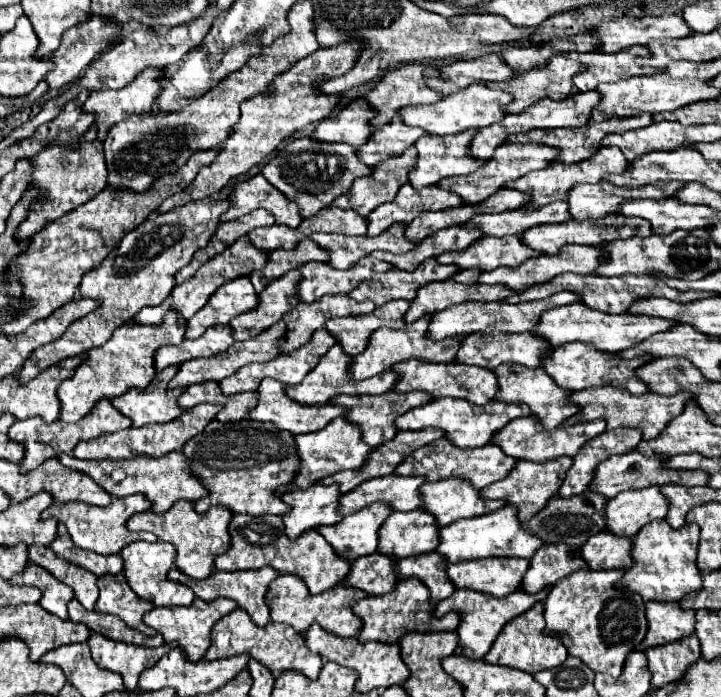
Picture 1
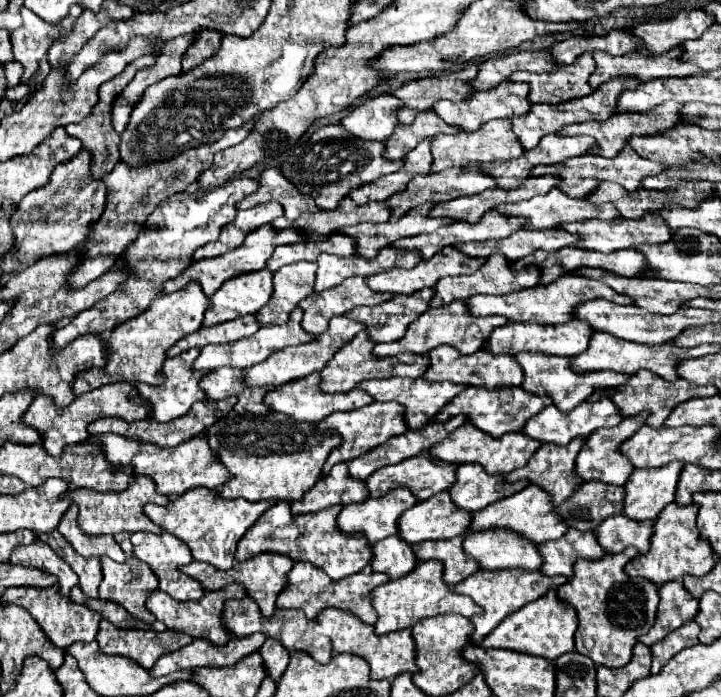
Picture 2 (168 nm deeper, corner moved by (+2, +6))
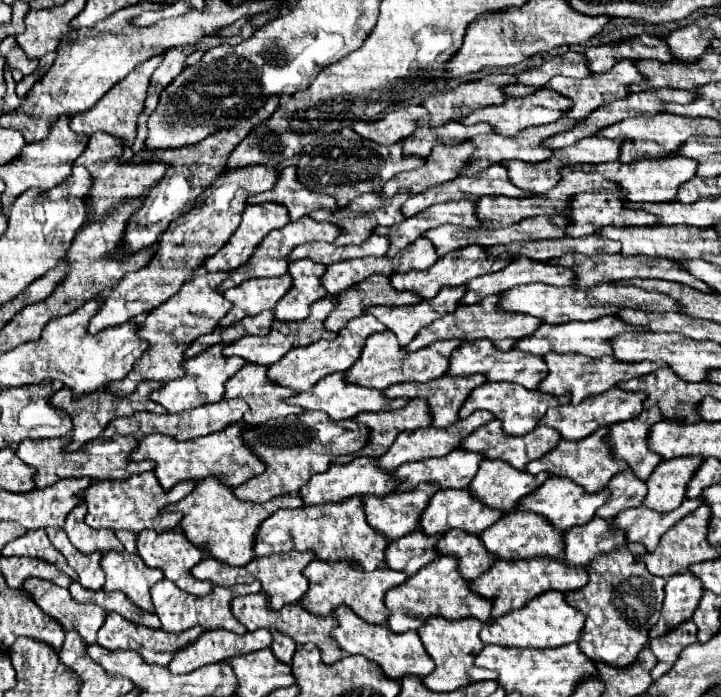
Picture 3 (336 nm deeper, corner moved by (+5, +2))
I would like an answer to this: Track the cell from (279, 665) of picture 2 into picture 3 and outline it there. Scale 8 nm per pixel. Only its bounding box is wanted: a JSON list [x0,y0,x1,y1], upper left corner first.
[270,632,296,664]

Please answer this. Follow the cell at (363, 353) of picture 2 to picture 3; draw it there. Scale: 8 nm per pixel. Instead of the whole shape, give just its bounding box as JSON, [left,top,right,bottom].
[344,330,460,390]

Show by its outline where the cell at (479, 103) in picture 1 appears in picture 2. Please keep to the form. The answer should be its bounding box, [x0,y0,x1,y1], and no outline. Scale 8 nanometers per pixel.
[433,82,531,132]

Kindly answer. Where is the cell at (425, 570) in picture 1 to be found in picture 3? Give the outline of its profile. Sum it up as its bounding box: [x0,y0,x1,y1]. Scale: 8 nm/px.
[436,530,494,582]

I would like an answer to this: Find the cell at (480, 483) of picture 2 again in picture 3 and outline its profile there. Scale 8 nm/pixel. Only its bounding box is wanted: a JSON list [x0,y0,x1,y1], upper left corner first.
[468,460,548,512]

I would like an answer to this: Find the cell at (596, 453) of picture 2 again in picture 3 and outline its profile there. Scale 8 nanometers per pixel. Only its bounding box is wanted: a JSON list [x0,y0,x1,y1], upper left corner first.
[604,406,662,480]

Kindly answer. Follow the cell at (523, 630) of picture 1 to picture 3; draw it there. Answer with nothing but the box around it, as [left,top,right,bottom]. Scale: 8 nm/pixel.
[480,592,584,648]

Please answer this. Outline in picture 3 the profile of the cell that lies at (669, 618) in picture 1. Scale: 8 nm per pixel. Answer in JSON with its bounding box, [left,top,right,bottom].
[650,572,704,640]

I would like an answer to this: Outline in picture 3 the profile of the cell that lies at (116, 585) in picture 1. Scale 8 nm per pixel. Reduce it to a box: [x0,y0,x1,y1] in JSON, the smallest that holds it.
[102,552,164,612]

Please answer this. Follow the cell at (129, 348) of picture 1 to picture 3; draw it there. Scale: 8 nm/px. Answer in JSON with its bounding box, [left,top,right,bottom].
[104,272,232,396]

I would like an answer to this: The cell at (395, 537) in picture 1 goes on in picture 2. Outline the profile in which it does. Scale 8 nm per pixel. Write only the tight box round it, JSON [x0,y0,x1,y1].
[399,494,471,544]

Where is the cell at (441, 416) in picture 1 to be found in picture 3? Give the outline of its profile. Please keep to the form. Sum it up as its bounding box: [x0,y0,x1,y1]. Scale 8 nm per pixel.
[458,382,552,436]

